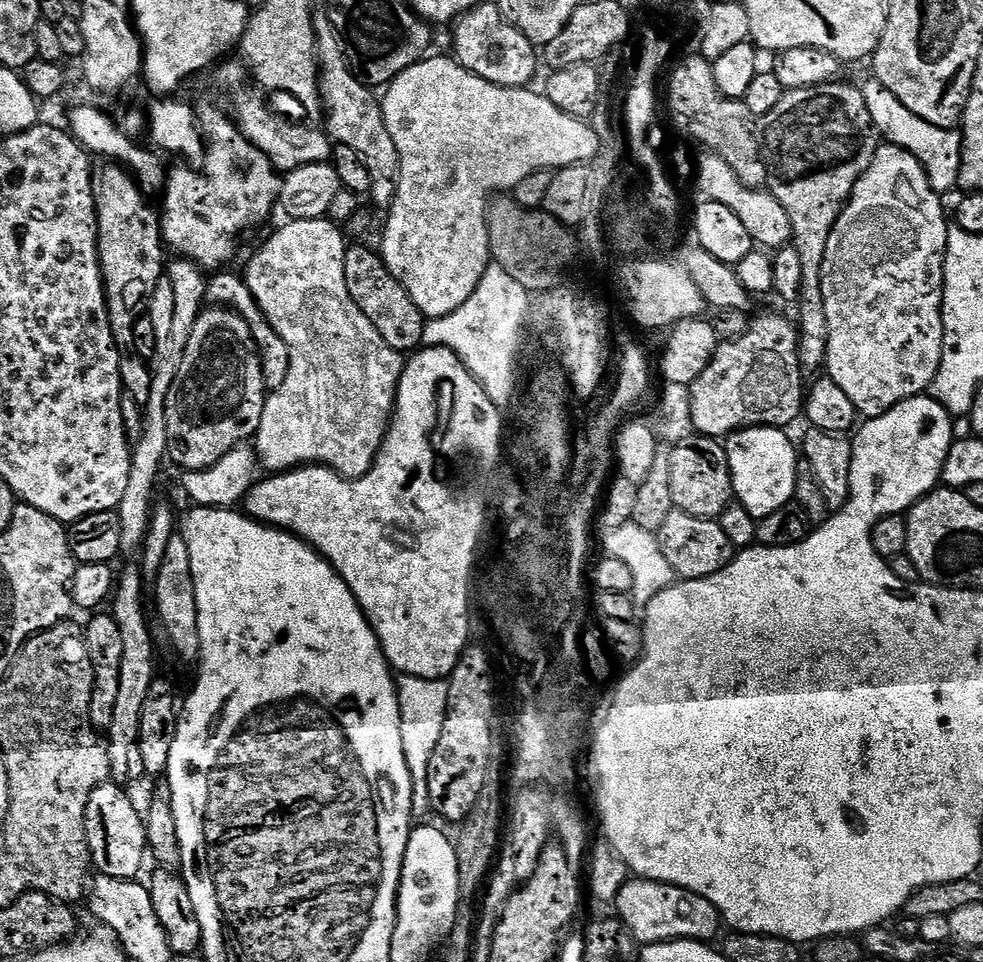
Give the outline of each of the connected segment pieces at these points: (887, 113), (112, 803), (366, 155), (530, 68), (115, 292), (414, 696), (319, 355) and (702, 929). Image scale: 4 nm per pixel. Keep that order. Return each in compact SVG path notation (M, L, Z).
M875 78L869 80L861 87L861 92L866 99L873 128L887 143L898 145L918 158L935 192L947 194L952 188L955 189L959 185L963 133L956 128L936 127L918 118L912 111L907 110L890 90L886 90L880 80Z
M105 782L103 784L99 784L98 787L95 788L95 790L92 791L92 793L90 794L90 802L88 803L88 805L86 806L86 840L88 841L88 845L90 846L90 854L92 855L92 867L93 869L95 869L95 871L97 873L99 873L99 875L101 876L109 876L110 878L118 878L119 880L136 880L137 877L139 877L139 872L140 872L140 867L143 866L144 864L144 856L145 856L145 860L146 860L146 853L148 852L148 843L146 842L146 830L144 829L144 818L141 812L141 809L136 809L136 804L134 801L131 800L130 797L127 796L126 793L123 792L121 787L121 785L119 783L116 782Z
M320 10L313 15L312 21L316 31L320 103L323 115L328 115L326 131L336 144L350 146L350 150L354 150L354 154L362 158L362 166L370 170L371 203L377 209L380 207L381 210L387 210L392 207L392 199L396 193L400 159L394 146L394 138L390 138L390 130L386 130L386 122L380 109L381 101L372 93L375 91L357 78L348 65L348 53L333 17L327 11Z
M494 2L477 3L476 7L463 12L454 21L452 32L454 58L466 70L507 88L526 88L536 76L538 48L526 39L513 24L504 17Z
M100 162L92 169L92 193L94 194L94 206L96 207L96 245L98 246L98 258L100 259L100 273L104 279L104 297L108 303L108 317L110 318L110 330L114 334L116 349L123 355L120 357L120 383L123 391L138 406L144 406L150 398L150 390L154 386L149 365L138 354L132 351L134 346L134 322L138 322L141 316L148 311L148 303L154 294L154 286L165 279L166 253L162 243L160 231L160 216L144 201L140 188L136 185L137 178L127 167L115 162Z
M401 675L398 680L400 694L400 717L402 718L402 750L412 775L412 819L424 822L432 812L432 803L428 793L428 771L430 754L438 746L438 737L442 735L442 726L446 722L448 709L448 681L427 680L417 676Z
M327 218L288 220L249 258L248 269L242 272L243 280L250 288L250 294L254 296L254 302L258 302L262 314L266 316L266 322L270 322L270 326L274 326L278 338L282 338L282 342L286 342L286 350L290 352L290 370L286 370L286 382L282 382L282 386L273 388L267 393L262 410L262 422L254 437L254 447L259 463L263 467L265 464L269 473L275 474L286 472L290 468L319 464L326 468L333 468L335 472L340 476L345 476L347 480L356 480L360 476L365 476L372 469L384 436L388 432L392 409L396 407L396 387L400 385L400 375L404 372L406 360L401 353L395 352L383 341L382 336L378 334L378 330L374 328L369 318L366 318L362 310L354 304L354 299L350 298L343 270L345 251L346 239L341 225L335 224L333 220Z
M643 878L629 879L614 902L615 915L623 922L637 945L664 944L668 940L712 942L721 935L720 911L706 898L673 884Z

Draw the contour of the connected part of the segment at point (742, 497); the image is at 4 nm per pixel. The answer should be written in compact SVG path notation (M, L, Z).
M742 428L727 437L724 453L728 455L728 465L732 475L732 491L735 499L757 521L782 510L793 503L796 495L798 448L792 445L787 431L778 428Z

